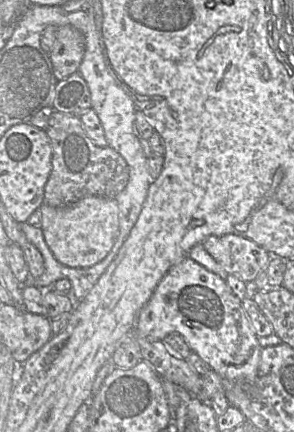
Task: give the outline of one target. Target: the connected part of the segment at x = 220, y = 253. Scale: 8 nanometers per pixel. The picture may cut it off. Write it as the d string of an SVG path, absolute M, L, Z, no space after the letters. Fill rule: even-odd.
M236 234L211 235L202 244L228 274L244 282L255 281L272 256L264 247Z

